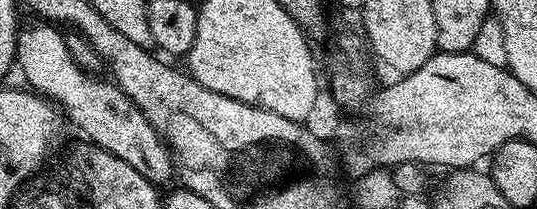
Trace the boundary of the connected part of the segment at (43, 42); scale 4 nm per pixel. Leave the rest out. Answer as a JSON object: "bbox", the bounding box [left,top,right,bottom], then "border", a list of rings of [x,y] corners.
{"bbox":[16,24,176,187],"border":[[[34,24],[38,25],[30,25],[27,29],[25,26],[19,32],[16,54],[17,68],[22,68],[23,75],[30,80],[29,88],[61,107],[65,120],[69,124],[71,121],[86,136],[83,138],[116,155],[116,159],[124,159],[124,163],[136,167],[144,179],[162,187],[176,165],[166,142],[158,136],[152,123],[144,119],[136,103],[132,103],[113,80],[101,81],[101,76],[87,73],[75,63],[72,55],[68,55],[65,36],[61,32],[58,34],[59,30],[53,24]]]}

